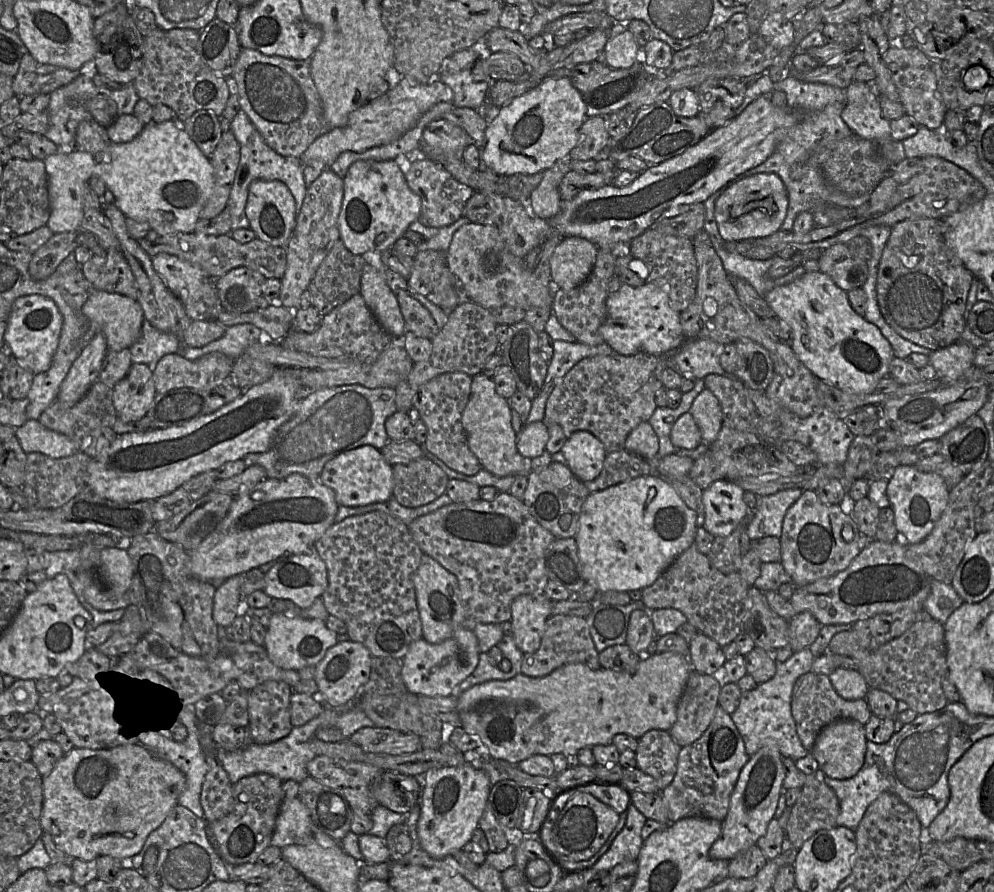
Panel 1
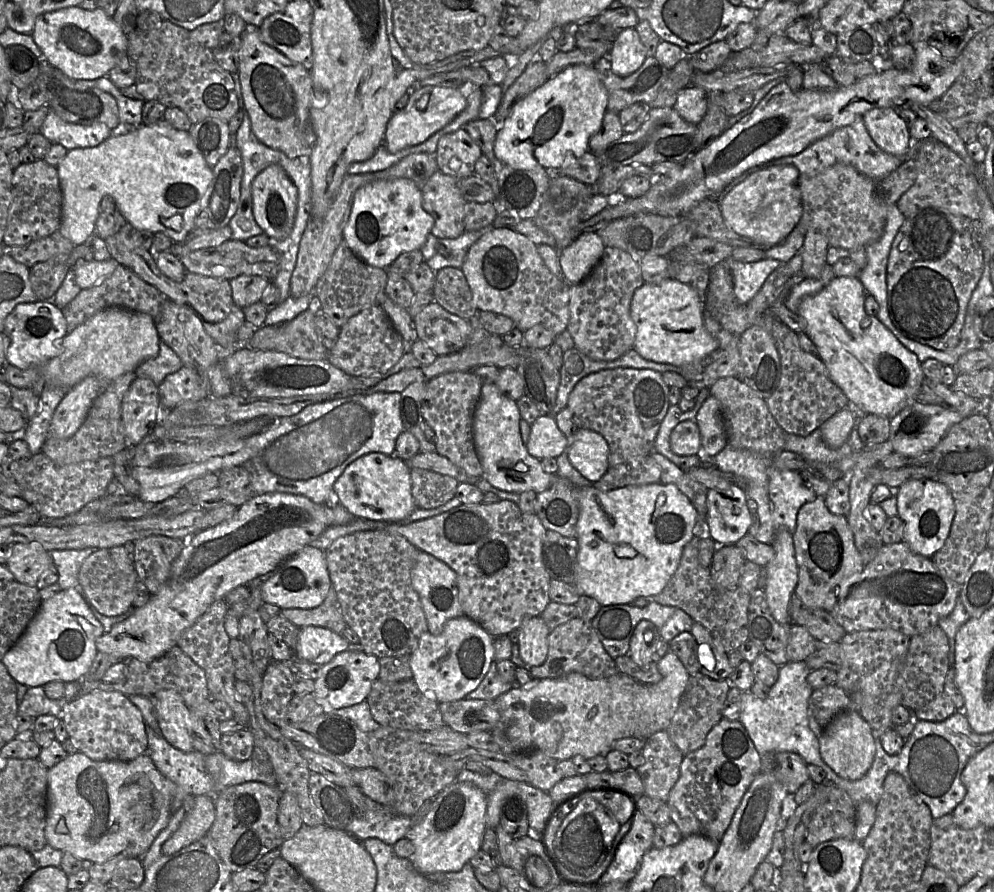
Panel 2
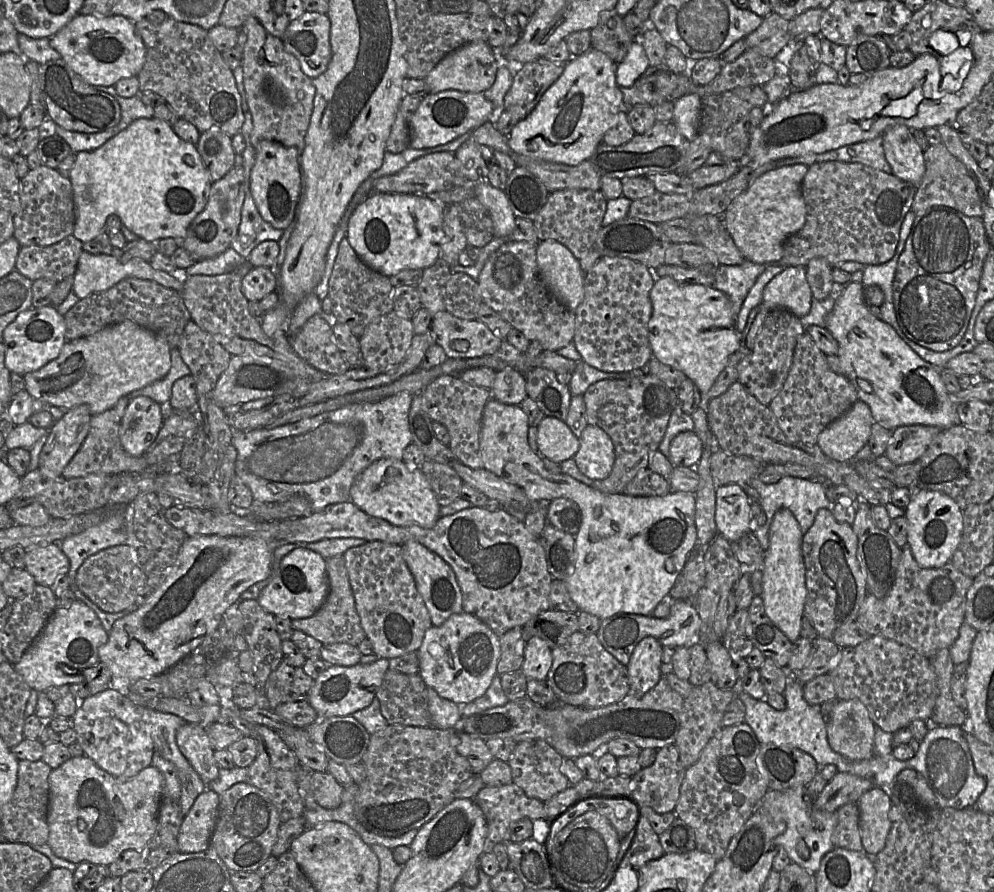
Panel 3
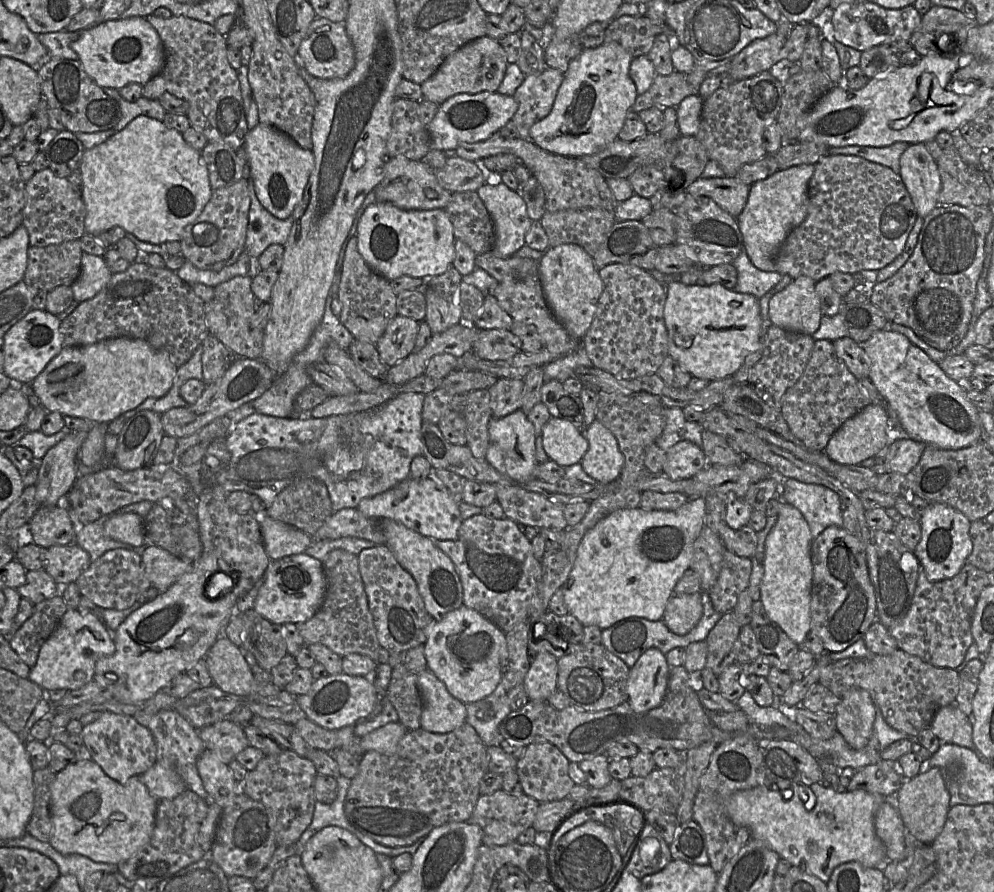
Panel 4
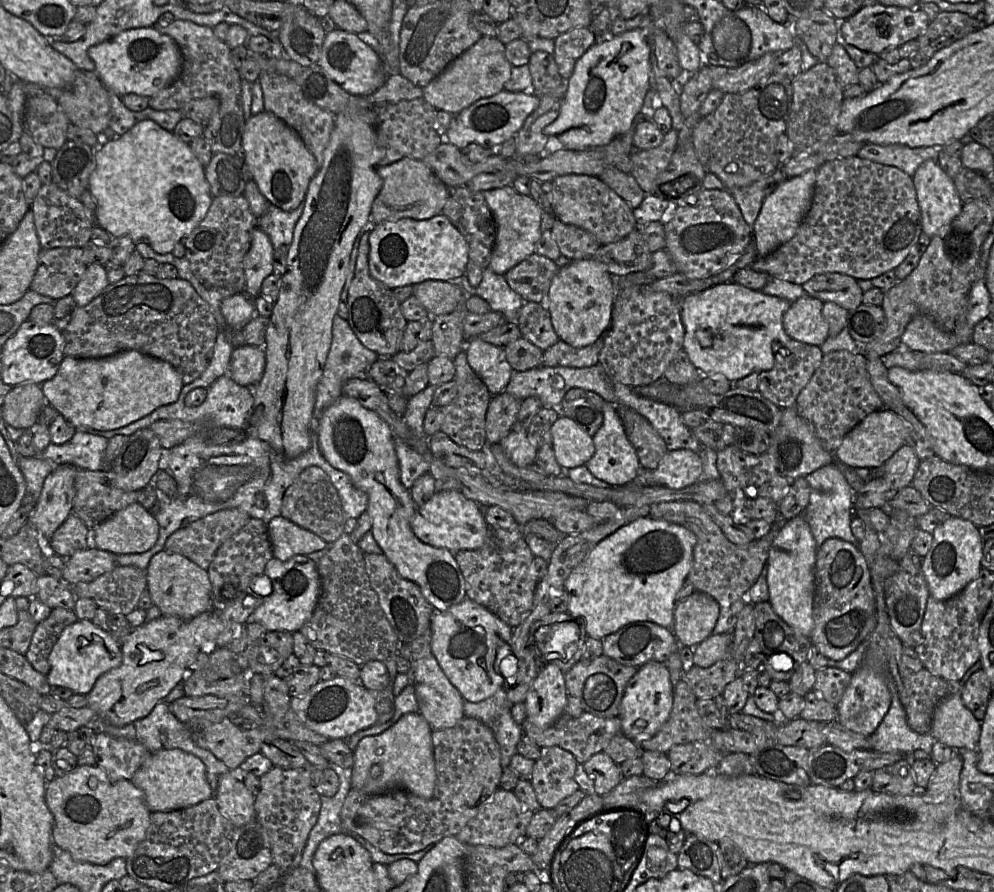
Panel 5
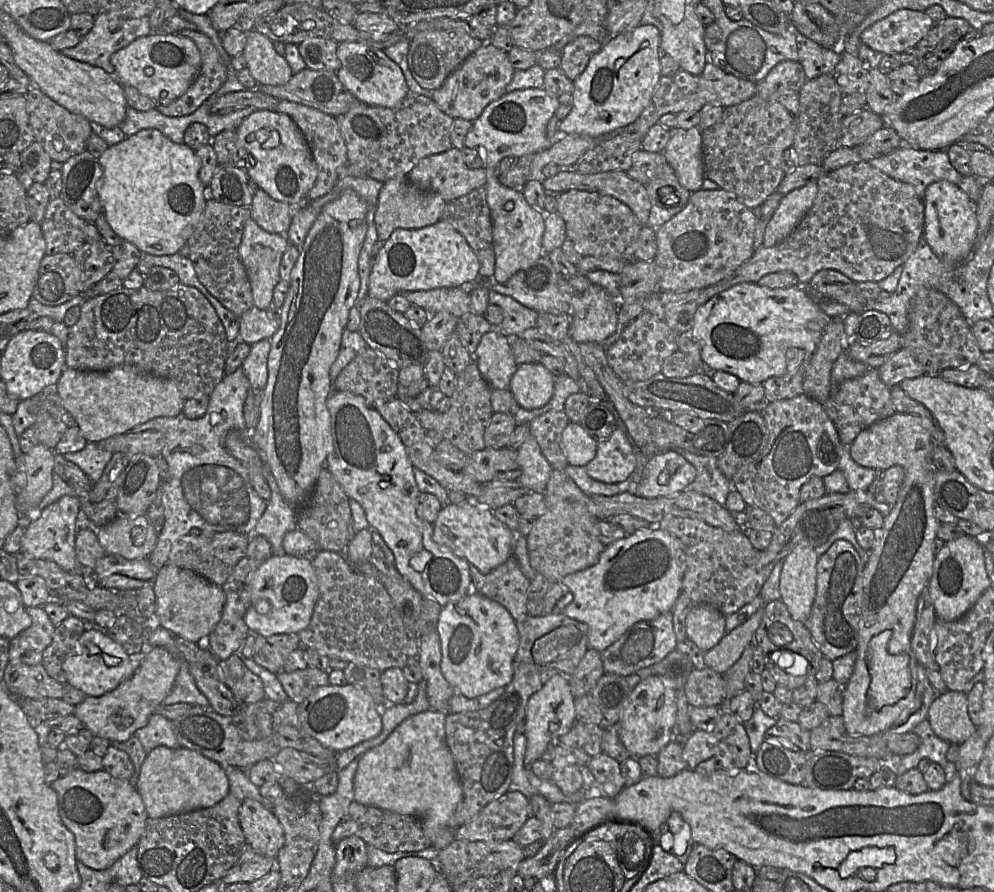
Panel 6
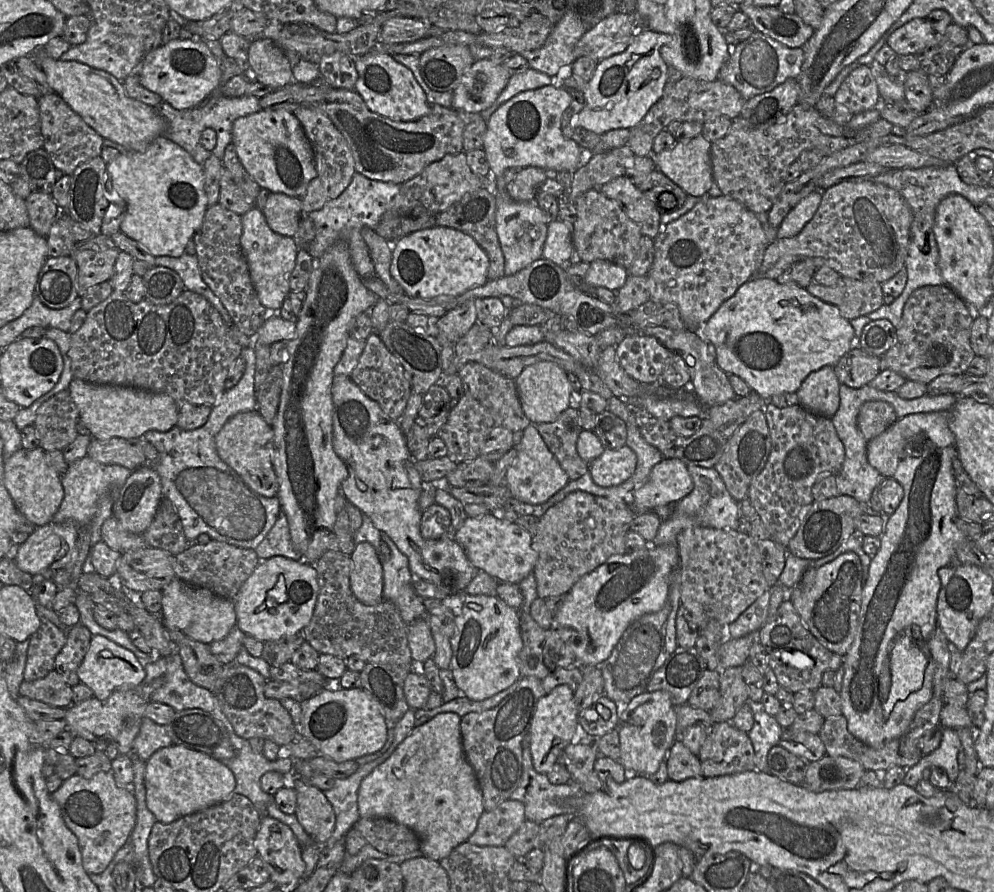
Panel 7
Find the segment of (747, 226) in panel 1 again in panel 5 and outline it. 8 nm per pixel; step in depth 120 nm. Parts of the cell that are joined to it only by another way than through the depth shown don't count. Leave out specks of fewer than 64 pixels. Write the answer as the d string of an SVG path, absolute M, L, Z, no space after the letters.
M808 170L799 176L789 177L765 198L752 229L752 242L758 257L769 255L795 235L811 206L816 178L817 170Z

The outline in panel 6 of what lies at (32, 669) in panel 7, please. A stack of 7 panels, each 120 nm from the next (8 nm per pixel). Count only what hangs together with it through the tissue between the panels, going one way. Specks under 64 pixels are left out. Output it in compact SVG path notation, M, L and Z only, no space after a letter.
M30 606L27 611L32 624L10 639L9 663L38 665L42 663L43 651L52 642L56 626L43 607Z

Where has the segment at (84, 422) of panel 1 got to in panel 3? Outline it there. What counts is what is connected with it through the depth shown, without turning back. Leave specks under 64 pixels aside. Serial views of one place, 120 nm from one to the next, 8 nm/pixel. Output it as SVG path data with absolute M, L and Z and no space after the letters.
M114 408L93 415L85 440L63 470L62 476L70 479L93 473L125 474L143 473L152 470L153 466L148 466L143 456L132 457L123 449L119 438L119 427L120 419L117 417Z

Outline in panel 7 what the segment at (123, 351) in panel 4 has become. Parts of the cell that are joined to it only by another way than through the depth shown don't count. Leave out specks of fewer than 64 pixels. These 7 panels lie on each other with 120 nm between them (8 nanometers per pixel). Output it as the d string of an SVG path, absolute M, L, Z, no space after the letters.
M73 378L68 387L71 398L79 411L79 419L97 440L113 437L133 439L142 437L147 431L167 432L177 425L180 407L174 399L133 387L100 385Z

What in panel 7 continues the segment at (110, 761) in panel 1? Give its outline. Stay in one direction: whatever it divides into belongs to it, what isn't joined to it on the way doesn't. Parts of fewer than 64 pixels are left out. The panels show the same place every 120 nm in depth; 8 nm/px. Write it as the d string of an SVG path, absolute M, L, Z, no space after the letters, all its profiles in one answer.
M112 771L91 778L74 774L52 793L64 822L78 839L82 863L89 874L102 873L117 851L127 842L136 825L137 801L131 789L118 785Z

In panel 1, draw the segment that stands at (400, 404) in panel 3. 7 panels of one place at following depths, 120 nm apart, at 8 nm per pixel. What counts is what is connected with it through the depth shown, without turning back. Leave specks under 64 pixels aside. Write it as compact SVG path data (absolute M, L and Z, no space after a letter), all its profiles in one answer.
M344 385L338 387L331 387L331 388L321 388L318 390L313 391L306 399L302 400L298 404L298 411L295 415L284 423L276 432L273 443L271 447L266 452L261 453L250 453L244 456L242 459L244 460L246 466L252 465L260 465L262 466L265 471L267 478L273 479L284 479L288 475L293 473L299 473L311 480L318 480L320 474L325 466L325 464L336 457L337 455L353 450L355 448L361 447L363 445L373 446L374 448L378 449L379 451L388 443L390 440L386 429L385 429L385 422L388 417L393 415L397 411L396 403L395 403L395 396L396 396L396 388L387 388L387 387L378 387L378 388L366 388L360 385Z

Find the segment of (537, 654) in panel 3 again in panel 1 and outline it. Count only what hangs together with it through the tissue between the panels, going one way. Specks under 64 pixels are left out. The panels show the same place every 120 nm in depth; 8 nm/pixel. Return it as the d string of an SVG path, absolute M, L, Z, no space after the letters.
M545 594L516 597L511 603L511 635L522 653L534 653L541 644L553 601Z

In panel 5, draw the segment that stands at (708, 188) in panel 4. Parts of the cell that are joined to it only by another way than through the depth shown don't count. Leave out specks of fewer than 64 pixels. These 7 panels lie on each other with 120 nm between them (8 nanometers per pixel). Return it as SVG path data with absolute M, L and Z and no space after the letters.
M778 169L773 174L754 182L749 186L733 189L732 191L730 191L731 195L733 196L736 203L738 204L745 221L751 228L751 242L752 242L752 229L760 213L763 201L769 194L771 194L776 189L776 187L779 184L781 184L787 178L789 177L787 177L784 173L782 173L782 171Z

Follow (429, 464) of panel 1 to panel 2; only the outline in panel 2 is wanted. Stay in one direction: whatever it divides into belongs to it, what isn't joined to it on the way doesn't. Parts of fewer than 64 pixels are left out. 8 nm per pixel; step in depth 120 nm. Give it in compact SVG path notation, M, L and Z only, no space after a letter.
M412 468L410 476L411 493L417 508L437 508L455 497L458 482L451 476L421 468Z

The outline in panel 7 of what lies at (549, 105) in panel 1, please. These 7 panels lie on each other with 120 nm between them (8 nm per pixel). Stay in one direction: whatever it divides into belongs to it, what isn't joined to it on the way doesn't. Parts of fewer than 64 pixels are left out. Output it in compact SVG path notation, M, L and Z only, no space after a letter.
M645 29L632 38L624 52L597 62L591 80L583 88L585 106L572 117L571 125L599 135L614 129L636 127L661 98L668 82L668 65L660 49L671 40L670 34Z

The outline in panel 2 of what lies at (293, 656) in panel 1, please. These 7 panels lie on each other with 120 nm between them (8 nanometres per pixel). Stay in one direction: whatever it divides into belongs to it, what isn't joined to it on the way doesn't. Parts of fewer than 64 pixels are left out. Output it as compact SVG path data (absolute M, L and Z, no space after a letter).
M305 626L299 628L294 657L323 666L335 655L349 649L349 642L327 628Z

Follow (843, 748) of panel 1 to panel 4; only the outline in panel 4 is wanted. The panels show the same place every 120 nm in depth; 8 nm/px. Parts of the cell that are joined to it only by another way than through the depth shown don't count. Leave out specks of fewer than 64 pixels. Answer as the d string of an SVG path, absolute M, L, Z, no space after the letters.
M855 688L845 694L835 710L838 732L855 749L864 748L873 733L877 706L870 693Z

